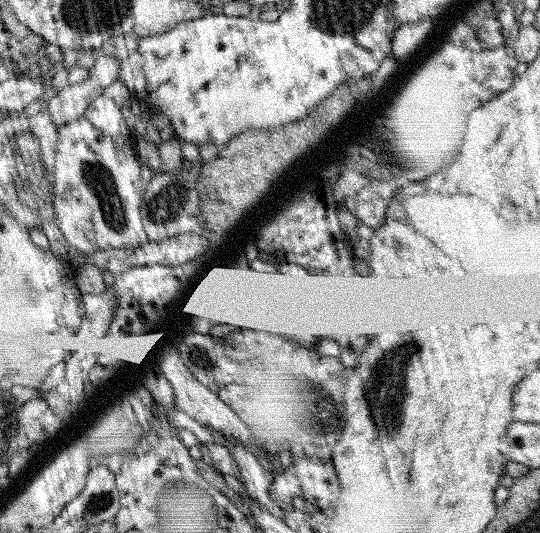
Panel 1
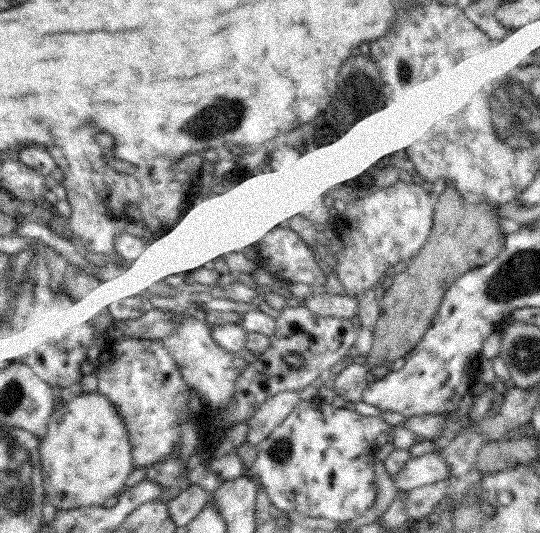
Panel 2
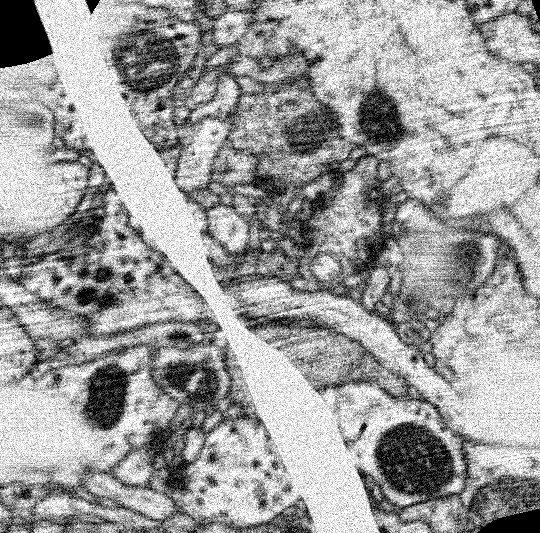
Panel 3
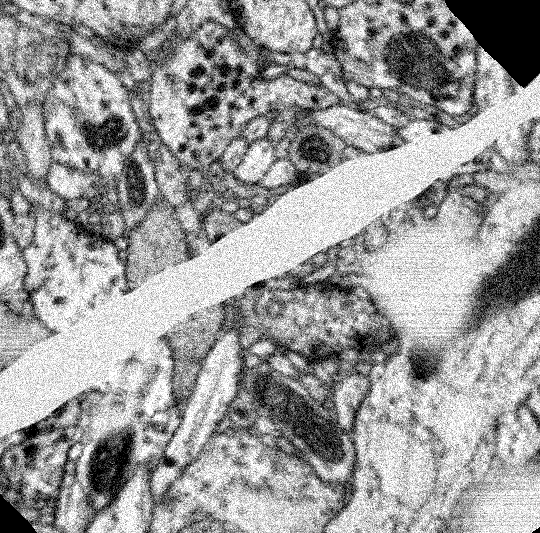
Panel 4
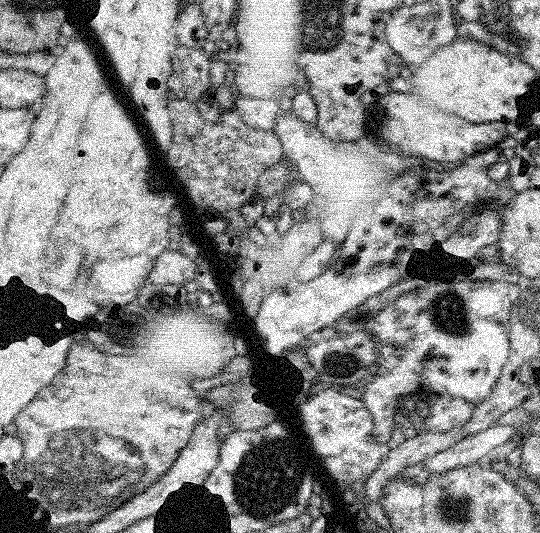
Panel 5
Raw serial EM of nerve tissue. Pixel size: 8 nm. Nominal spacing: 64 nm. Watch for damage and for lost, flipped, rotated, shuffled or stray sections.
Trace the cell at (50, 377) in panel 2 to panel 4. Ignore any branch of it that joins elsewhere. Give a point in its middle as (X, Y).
(419, 51)

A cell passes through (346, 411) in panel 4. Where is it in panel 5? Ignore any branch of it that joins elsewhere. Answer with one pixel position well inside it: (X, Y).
(172, 268)

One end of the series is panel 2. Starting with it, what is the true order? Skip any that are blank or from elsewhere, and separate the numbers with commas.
2, 5, 3, 1, 4

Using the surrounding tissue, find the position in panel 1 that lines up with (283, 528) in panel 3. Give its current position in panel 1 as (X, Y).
(236, 1)

